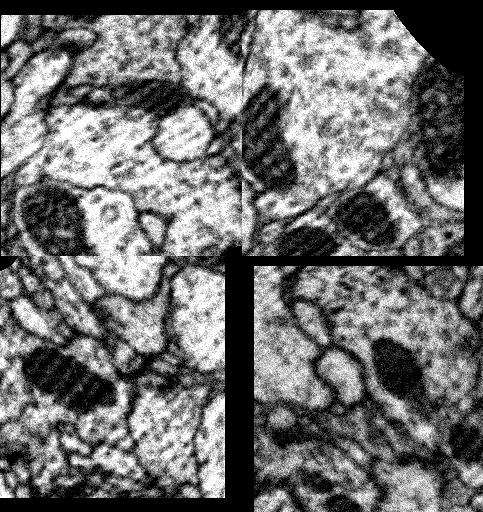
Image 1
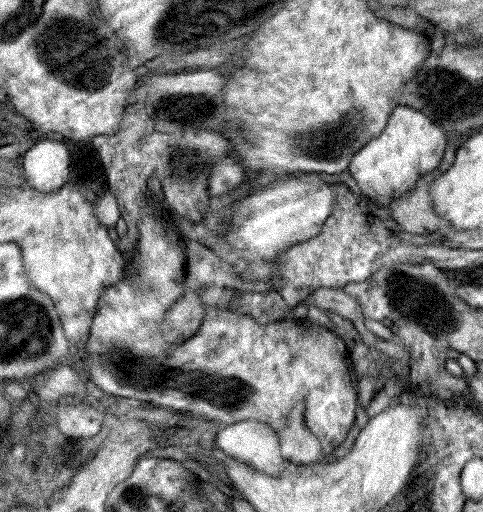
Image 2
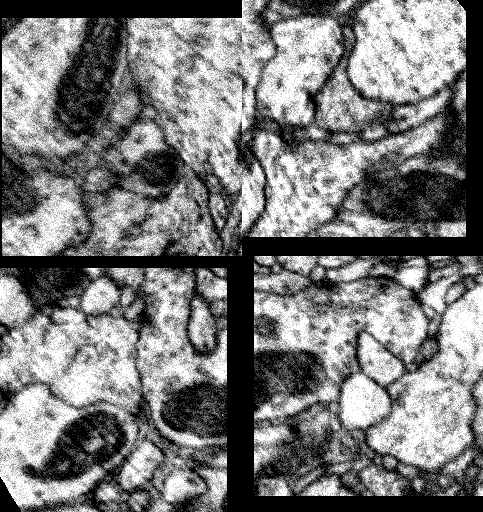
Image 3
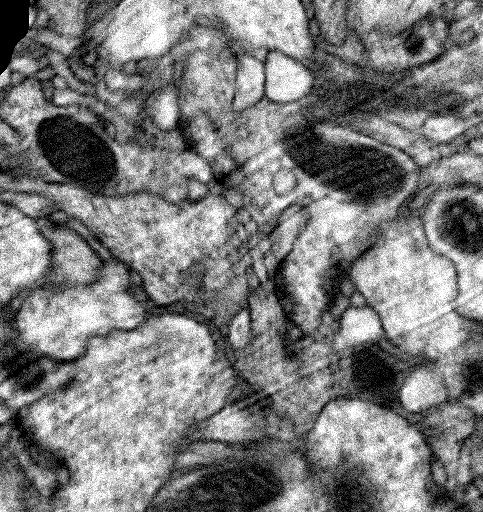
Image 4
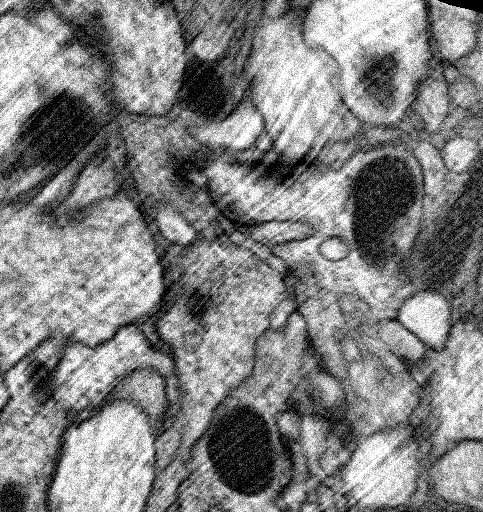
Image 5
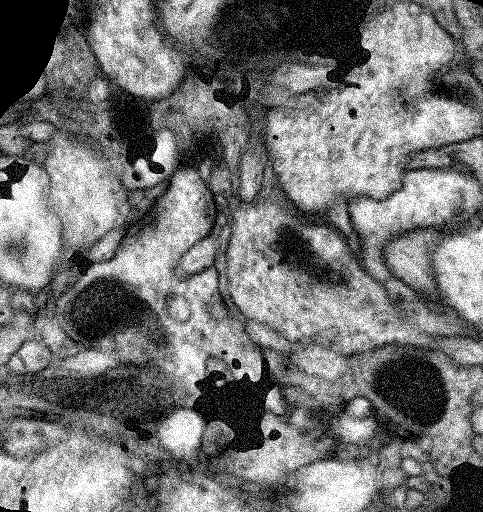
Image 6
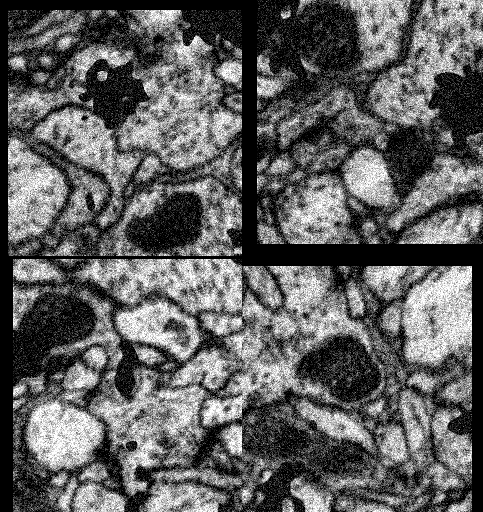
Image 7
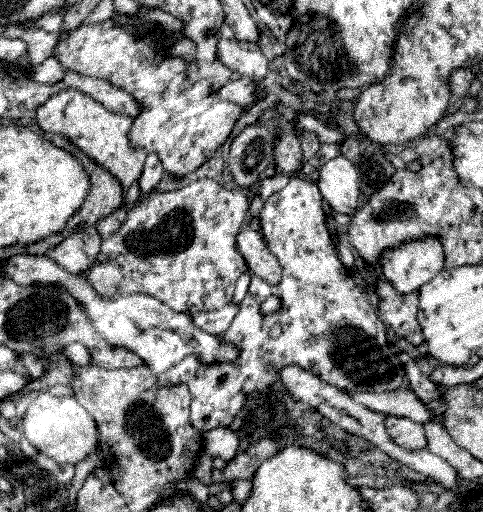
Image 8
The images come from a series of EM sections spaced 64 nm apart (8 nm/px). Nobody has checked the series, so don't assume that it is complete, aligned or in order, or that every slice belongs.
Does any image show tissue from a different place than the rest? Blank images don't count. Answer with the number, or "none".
none

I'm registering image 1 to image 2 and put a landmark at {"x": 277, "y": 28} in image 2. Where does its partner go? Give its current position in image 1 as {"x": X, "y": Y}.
{"x": 397, "y": 107}

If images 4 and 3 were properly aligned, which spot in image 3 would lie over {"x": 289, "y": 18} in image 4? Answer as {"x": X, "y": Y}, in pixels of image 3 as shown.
{"x": 409, "y": 444}

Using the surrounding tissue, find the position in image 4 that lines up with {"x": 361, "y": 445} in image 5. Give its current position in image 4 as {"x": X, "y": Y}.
{"x": 149, "y": 54}

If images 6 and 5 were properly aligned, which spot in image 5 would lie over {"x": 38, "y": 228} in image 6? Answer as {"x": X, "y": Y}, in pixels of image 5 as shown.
{"x": 351, "y": 77}

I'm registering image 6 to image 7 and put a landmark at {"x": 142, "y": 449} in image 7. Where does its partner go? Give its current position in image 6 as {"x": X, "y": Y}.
{"x": 264, "y": 477}

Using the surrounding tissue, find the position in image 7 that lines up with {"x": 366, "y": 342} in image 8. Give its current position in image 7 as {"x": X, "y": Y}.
{"x": 355, "y": 354}

